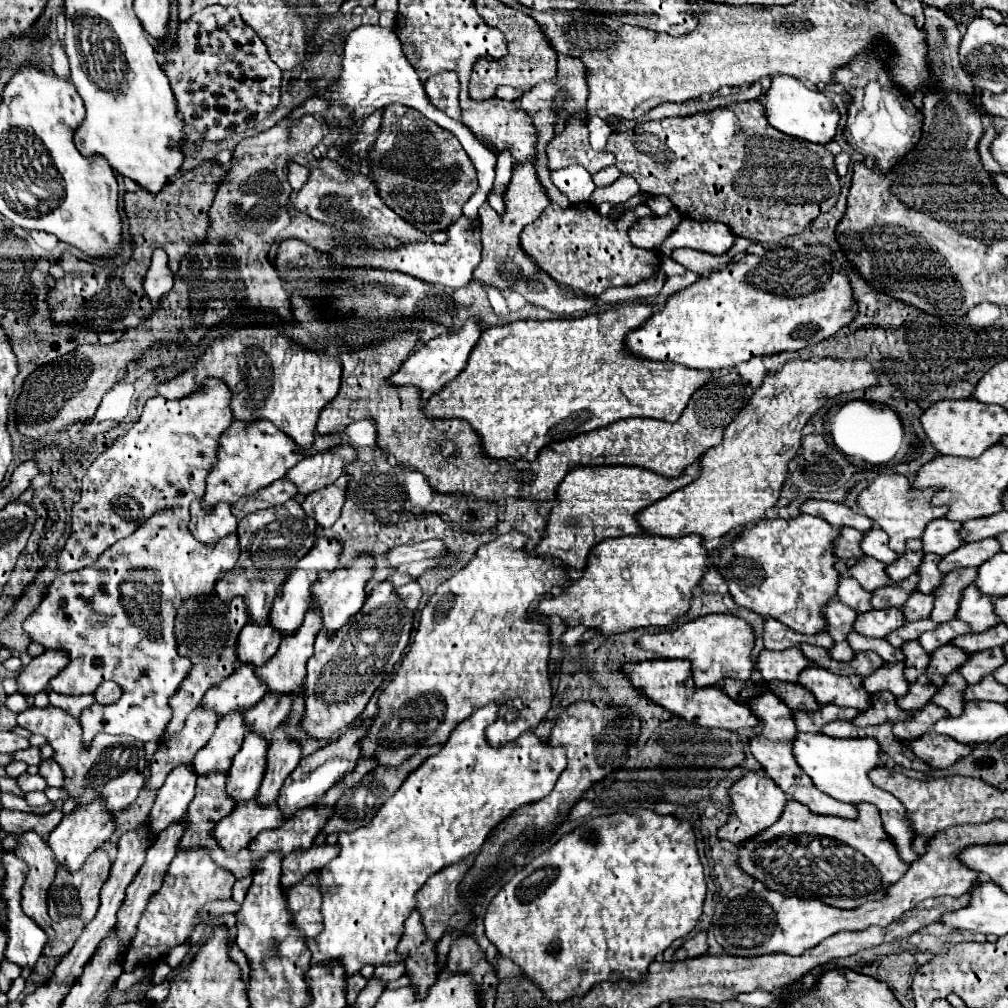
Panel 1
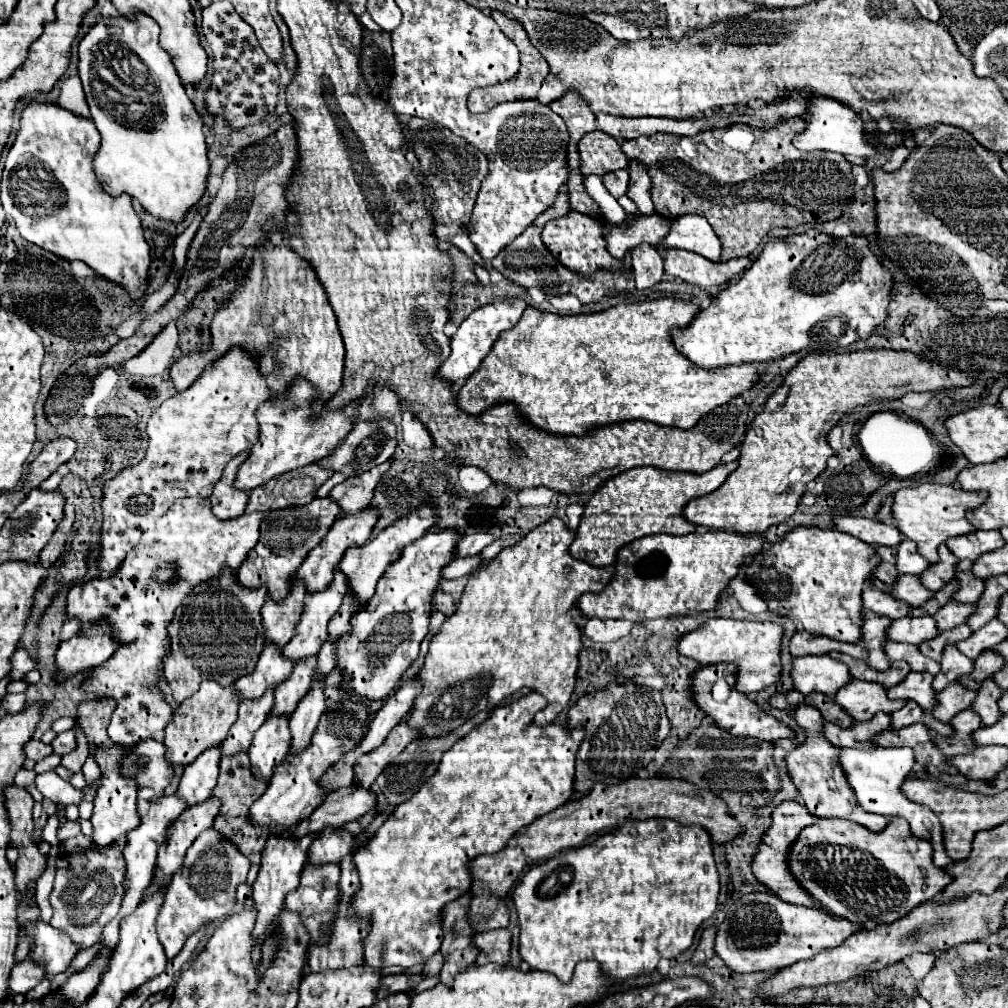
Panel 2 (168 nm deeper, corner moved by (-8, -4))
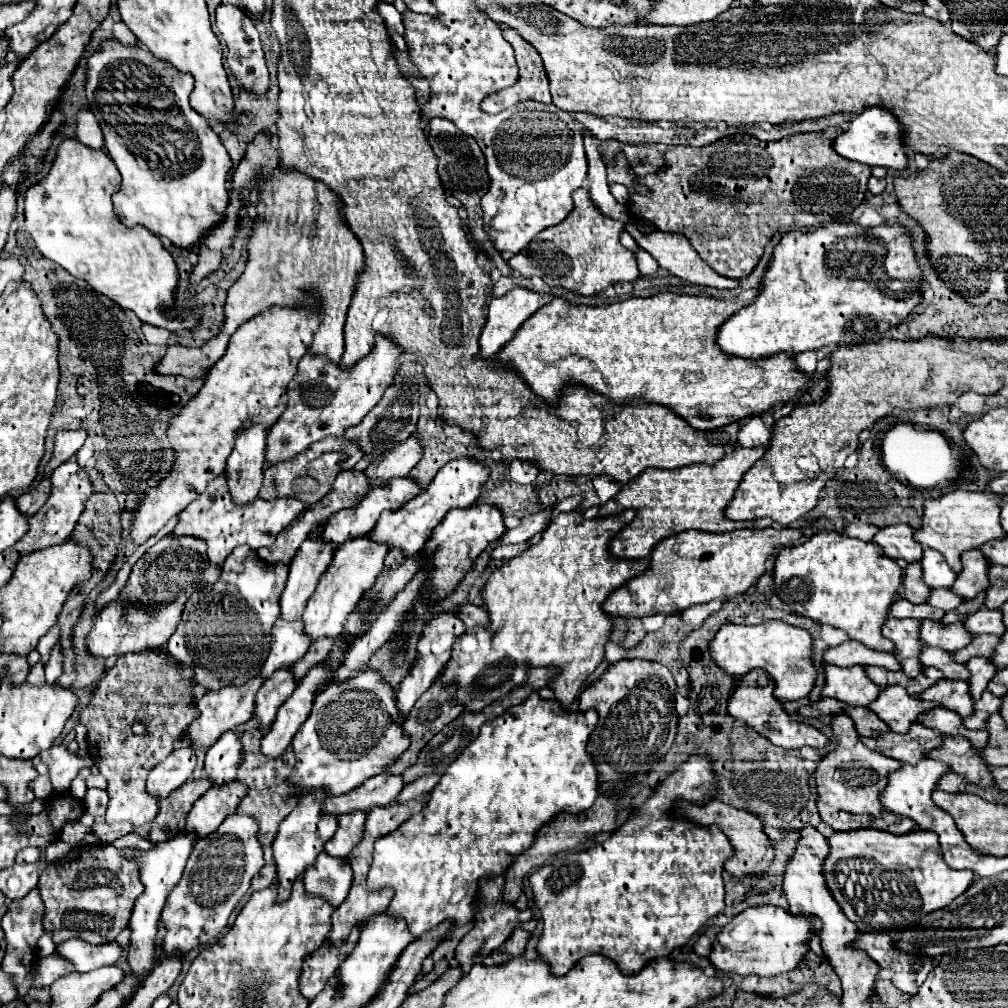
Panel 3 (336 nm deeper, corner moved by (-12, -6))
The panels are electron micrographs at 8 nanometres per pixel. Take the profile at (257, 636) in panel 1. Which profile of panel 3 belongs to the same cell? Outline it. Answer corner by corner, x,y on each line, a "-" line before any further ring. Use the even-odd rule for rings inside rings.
320,527
320,531
312,531
312,539
306,539
300,545
300,551
292,557
286,589
280,597
282,619
298,621
302,617
320,575
326,571
336,551
336,543
324,543
324,539
320,539
322,529
324,527

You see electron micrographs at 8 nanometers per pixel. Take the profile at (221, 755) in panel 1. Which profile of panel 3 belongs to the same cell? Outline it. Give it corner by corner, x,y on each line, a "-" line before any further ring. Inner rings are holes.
292,667
288,671
276,671
268,677
262,689
256,695
256,709
254,715
260,721
260,729
268,729
270,723
276,719
278,707
294,693
296,679
292,679

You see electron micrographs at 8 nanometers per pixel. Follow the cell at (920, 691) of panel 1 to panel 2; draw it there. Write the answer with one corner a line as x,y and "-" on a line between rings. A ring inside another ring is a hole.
948,685
948,689
938,691
936,693
936,709
932,709
932,715
944,723
948,723
954,713
962,711
962,709
970,709
972,705
972,697
976,695
976,691
968,691
962,685

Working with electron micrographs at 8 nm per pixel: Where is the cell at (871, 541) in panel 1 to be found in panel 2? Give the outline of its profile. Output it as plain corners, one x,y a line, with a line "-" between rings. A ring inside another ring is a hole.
902,539
900,545
896,547
896,569
900,573
910,573
910,575
920,575
924,569
928,569
928,561
918,555
916,545
910,539

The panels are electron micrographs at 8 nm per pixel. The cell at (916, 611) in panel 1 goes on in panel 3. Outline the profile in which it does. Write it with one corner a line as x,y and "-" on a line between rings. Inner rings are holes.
982,607
980,611
972,613
970,617
964,619
964,625
968,627
970,633
980,635
980,633
992,633
992,635
1002,635
1006,625
1002,623
1002,611
992,611

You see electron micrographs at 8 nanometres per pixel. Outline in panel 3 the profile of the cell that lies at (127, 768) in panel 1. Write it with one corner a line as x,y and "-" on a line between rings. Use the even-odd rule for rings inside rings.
176,747
160,765
148,775
148,793
156,797
168,797
176,787
190,779
196,767
196,755
192,747

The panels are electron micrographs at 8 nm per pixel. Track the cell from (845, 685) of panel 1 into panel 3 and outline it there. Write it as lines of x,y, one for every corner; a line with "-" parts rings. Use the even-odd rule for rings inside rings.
886,687
882,689
880,697
868,705
882,721
890,725
894,733
904,733
912,723
918,723
918,717
924,711
930,711
932,707
938,707
938,703
920,701
906,693
904,687

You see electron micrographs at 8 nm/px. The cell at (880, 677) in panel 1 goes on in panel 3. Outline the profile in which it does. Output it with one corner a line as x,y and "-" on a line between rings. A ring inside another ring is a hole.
942,679
918,697
924,701
934,701
942,707
950,707
960,717
970,717
974,713
974,699
970,697
970,687
966,681

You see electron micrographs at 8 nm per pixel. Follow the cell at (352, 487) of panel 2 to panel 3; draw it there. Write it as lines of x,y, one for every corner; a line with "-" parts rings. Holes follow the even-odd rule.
410,435
404,443
400,443
400,447
394,447
392,451
380,455
380,459
374,459
364,473
368,475
370,483
378,487
380,483
384,485
388,479
408,475
418,465
420,459
422,459
420,439

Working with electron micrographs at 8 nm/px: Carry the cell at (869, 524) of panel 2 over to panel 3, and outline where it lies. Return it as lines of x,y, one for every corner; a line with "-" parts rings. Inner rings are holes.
890,525
874,535
874,541
892,559
904,559
908,563
920,561
922,545
914,541
914,527
910,525

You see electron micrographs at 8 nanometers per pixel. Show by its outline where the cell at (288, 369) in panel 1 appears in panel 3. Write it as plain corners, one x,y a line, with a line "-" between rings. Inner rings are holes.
282,167
274,169
274,173
266,175
258,187
256,219
248,251
250,259
246,269
228,291
224,307
226,321
222,331
200,349
188,349
182,345
168,347
166,355
158,363
160,373
200,377
224,355
228,339
242,323
272,305
302,303
308,297
308,291
312,291
312,297
320,299
326,311
310,351
328,355
330,361
342,359
346,311
350,307
356,279
360,271
364,271
364,249
342,215
340,197
322,181
312,179
306,173

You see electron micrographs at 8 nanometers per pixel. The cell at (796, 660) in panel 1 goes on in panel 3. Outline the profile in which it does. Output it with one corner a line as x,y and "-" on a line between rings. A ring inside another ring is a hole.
824,665
826,671
826,685
822,689
822,697
834,697
838,701
844,701
848,705
868,705
876,701
876,695
880,695
880,687
868,679
864,667
836,667
836,665

